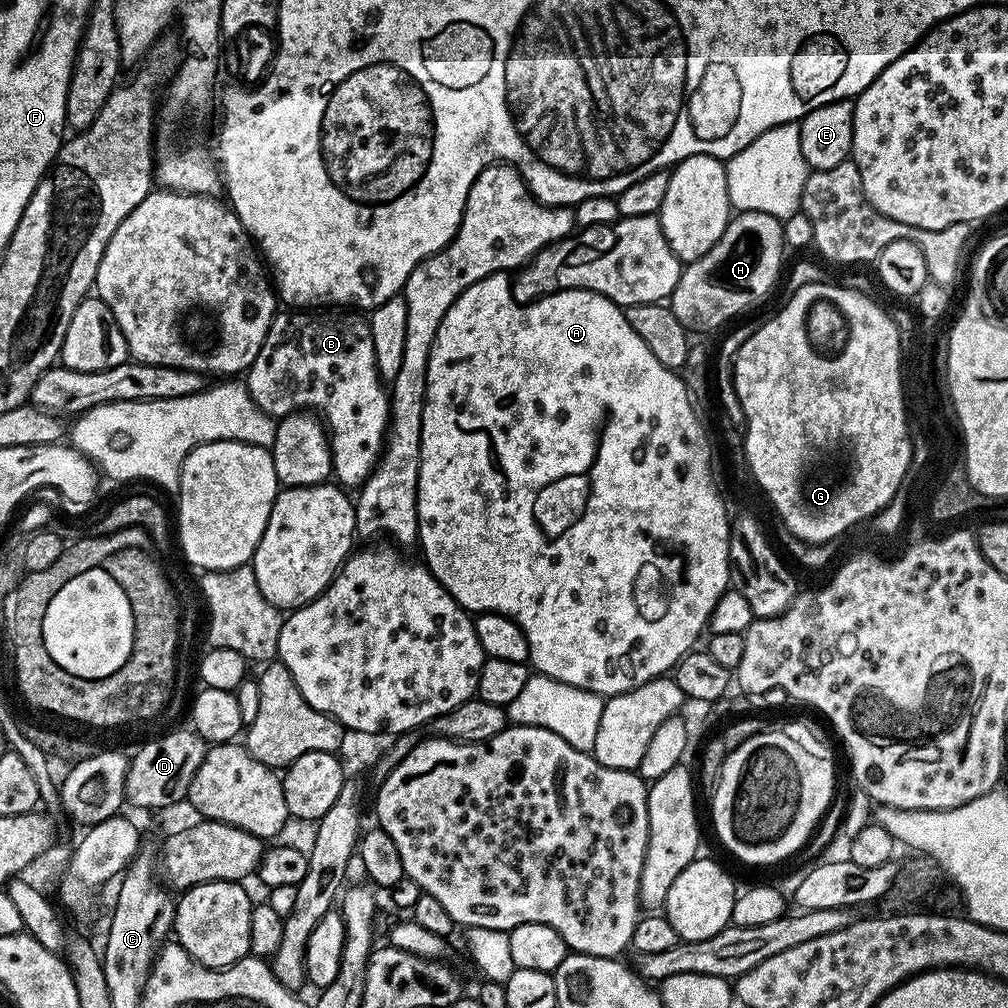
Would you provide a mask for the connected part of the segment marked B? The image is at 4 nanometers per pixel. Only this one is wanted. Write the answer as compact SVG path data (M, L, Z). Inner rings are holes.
M277 311L262 342L262 350L258 350L258 358L254 358L254 362L248 367L246 387L256 405L273 418L301 410L318 410L331 439L332 471L335 479L345 489L359 489L368 475L376 469L388 435L390 392L376 368L374 338L370 334L370 326L359 311Z

